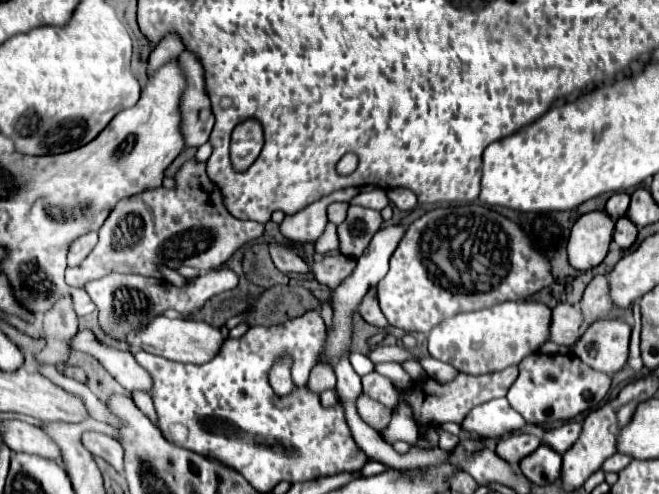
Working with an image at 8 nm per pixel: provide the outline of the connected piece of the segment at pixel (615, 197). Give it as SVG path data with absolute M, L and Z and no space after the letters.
M612 194L610 200L606 202L606 214L612 220L618 220L618 218L626 216L628 204L630 204L630 196L628 194Z

